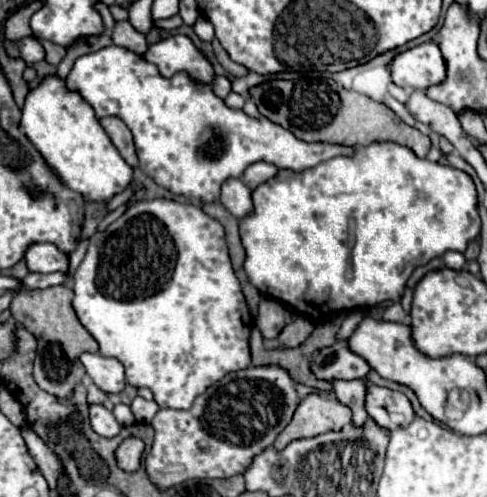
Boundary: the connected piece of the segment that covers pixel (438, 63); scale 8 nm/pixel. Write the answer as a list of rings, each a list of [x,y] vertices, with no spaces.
[[[428,41],[398,53],[390,61],[390,77],[398,87],[412,89],[428,89],[444,81],[446,65],[438,45]]]

